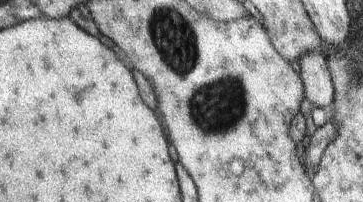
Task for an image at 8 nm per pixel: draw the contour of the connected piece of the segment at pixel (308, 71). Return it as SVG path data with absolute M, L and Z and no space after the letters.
M319 50L303 54L300 73L306 85L306 98L314 106L329 111L333 106L335 88L328 61Z

